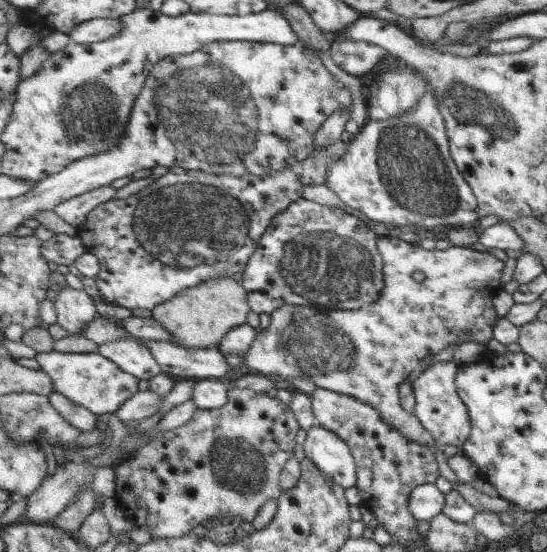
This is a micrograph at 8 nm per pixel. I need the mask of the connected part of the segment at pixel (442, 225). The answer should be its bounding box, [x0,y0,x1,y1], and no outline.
[327,88,479,231]

